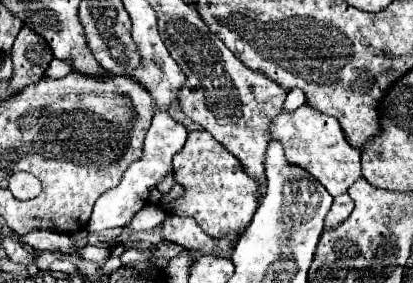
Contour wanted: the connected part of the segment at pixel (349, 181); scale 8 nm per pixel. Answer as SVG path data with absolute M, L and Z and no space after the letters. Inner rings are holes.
M304 104L298 108L298 112L280 112L280 116L274 118L274 124L270 126L272 138L280 140L286 152L286 158L310 172L314 178L318 178L320 184L332 194L340 196L344 194L362 174L360 174L360 152L348 144L344 138L338 120L332 116L326 116L322 112L316 112L314 108L308 108Z

